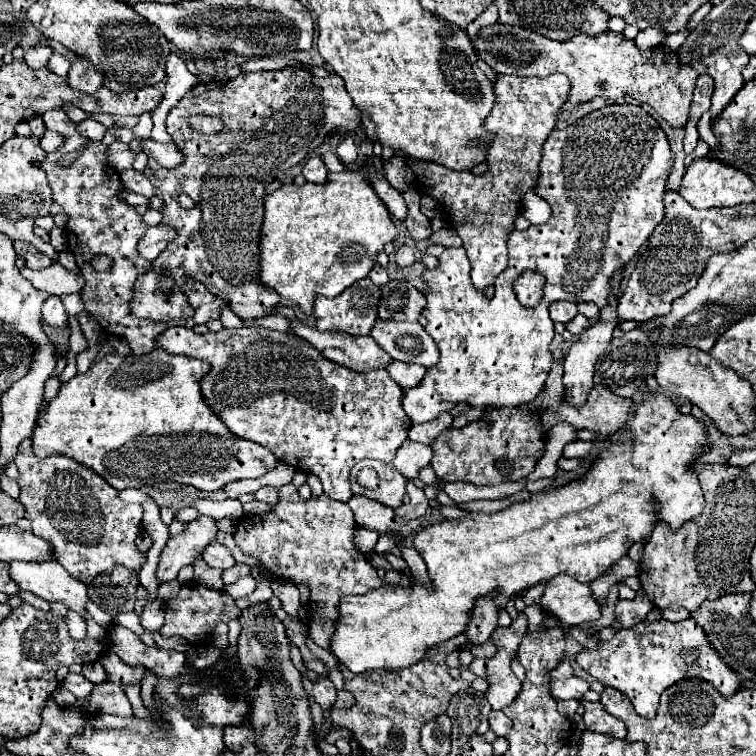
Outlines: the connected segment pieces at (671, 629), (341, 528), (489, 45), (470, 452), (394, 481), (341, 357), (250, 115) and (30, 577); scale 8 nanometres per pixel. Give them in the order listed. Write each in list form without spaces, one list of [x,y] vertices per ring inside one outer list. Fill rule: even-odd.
[[[667,619],[655,623],[641,621],[633,629],[619,629],[615,637],[599,645],[595,653],[579,651],[577,663],[605,687],[613,687],[625,693],[631,699],[635,711],[647,719],[655,717],[661,693],[677,681],[697,677],[711,683],[725,697],[741,687],[741,681],[735,681],[735,673],[711,647],[705,631],[695,623],[695,619],[677,623],[671,623]]]
[[[293,483],[279,487],[279,505],[273,507],[273,513],[245,515],[243,519],[237,521],[237,527],[235,527],[235,541],[241,547],[241,551],[259,559],[273,577],[291,581],[295,585],[307,583],[311,587],[309,633],[311,633],[313,643],[317,643],[323,649],[329,649],[331,633],[335,631],[339,599],[345,595],[363,595],[369,591],[369,587],[383,585],[383,581],[377,575],[377,569],[357,551],[357,547],[353,547],[353,533],[355,533],[355,521],[351,517],[351,509],[347,503],[329,499],[327,495],[321,495],[317,499],[311,497],[303,501]]]
[[[493,23],[479,31],[473,49],[479,57],[503,75],[521,77],[545,77],[551,73],[563,73],[569,77],[571,93],[561,111],[571,111],[575,105],[591,101],[595,97],[619,99],[631,97],[639,103],[649,105],[663,117],[671,127],[685,127],[689,119],[691,97],[695,89],[697,71],[677,65],[677,53],[665,55],[661,47],[641,51],[633,41],[625,41],[619,33],[599,33],[597,37],[575,35],[567,41],[547,39],[531,29],[511,27]]]
[[[553,361],[541,393],[525,405],[487,409],[485,415],[463,429],[445,429],[431,447],[435,451],[431,467],[441,481],[465,481],[473,485],[497,485],[503,481],[525,479],[545,453],[547,433],[557,423],[569,423],[575,429],[589,429],[601,435],[617,433],[633,411],[633,401],[611,393],[605,385],[595,385],[579,409],[565,399],[563,363]]]
[[[363,459],[359,463],[355,463],[355,467],[351,469],[351,489],[353,495],[365,495],[373,501],[379,501],[381,505],[387,505],[391,509],[399,507],[403,503],[405,497],[405,477],[391,465],[391,463],[383,463],[383,461],[375,461],[375,459]],[[363,467],[373,467],[379,475],[379,489],[377,491],[367,491],[365,487],[361,487],[357,483],[357,473]]]
[[[279,307],[275,313],[287,315],[293,323],[293,331],[313,345],[329,359],[351,371],[367,373],[371,369],[385,369],[393,359],[375,345],[373,337],[339,337],[339,333],[319,333],[317,329],[305,327],[295,319],[295,311],[291,307]]]
[[[283,69],[241,73],[229,81],[199,83],[187,91],[175,107],[171,107],[165,125],[173,145],[183,153],[185,159],[179,167],[165,169],[150,158],[144,174],[155,187],[155,195],[165,203],[161,209],[161,225],[175,229],[177,237],[161,251],[149,272],[139,275],[135,281],[133,297],[129,301],[133,315],[163,323],[193,317],[191,305],[187,303],[182,288],[187,277],[203,283],[215,297],[223,297],[231,311],[243,321],[271,315],[273,309],[281,305],[281,297],[269,289],[263,289],[257,277],[263,195],[255,195],[255,191],[263,191],[267,183],[279,179],[287,169],[301,163],[327,139],[329,131],[353,131],[359,127],[359,109],[351,101],[343,79],[339,75],[321,79],[311,75],[307,69]],[[189,115],[219,117],[223,119],[225,127],[221,133],[207,137],[189,129]],[[181,193],[195,201],[191,211],[181,211]],[[163,275],[175,279],[171,297],[165,297],[159,291]]]
[[[13,561],[9,565],[9,575],[21,589],[31,591],[45,601],[65,601],[71,611],[85,615],[87,587],[75,581],[75,577],[71,577],[57,561],[47,561],[43,565]]]

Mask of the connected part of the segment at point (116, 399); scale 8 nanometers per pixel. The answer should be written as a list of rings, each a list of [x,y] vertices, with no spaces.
[[[155,349],[147,355],[129,355],[129,357],[119,357],[119,355],[105,355],[103,359],[99,359],[97,363],[93,363],[93,367],[89,367],[87,373],[81,373],[81,375],[75,375],[67,385],[61,385],[57,397],[51,401],[51,407],[47,407],[47,413],[41,413],[39,419],[37,419],[37,427],[35,427],[35,433],[33,433],[33,449],[35,449],[35,455],[37,457],[47,457],[51,455],[53,451],[55,453],[63,453],[75,461],[81,461],[83,465],[87,465],[89,469],[93,469],[95,473],[99,473],[109,485],[113,485],[117,491],[121,489],[141,489],[143,485],[151,485],[145,493],[155,499],[155,503],[159,507],[167,507],[171,511],[179,511],[183,507],[193,507],[193,501],[181,501],[183,497],[179,495],[177,497],[177,491],[169,491],[169,489],[153,489],[153,483],[185,483],[185,485],[195,485],[197,489],[201,491],[219,491],[223,489],[227,483],[231,481],[237,481],[237,479],[257,479],[257,477],[263,477],[265,473],[269,473],[271,469],[275,469],[277,465],[277,459],[275,455],[261,447],[261,445],[255,445],[247,439],[241,439],[241,437],[235,437],[227,425],[211,411],[211,407],[207,407],[203,395],[201,395],[201,385],[199,381],[203,379],[203,375],[207,375],[207,371],[211,369],[209,363],[205,361],[199,361],[199,359],[191,359],[191,357],[185,357],[185,355],[173,355],[165,349]]]

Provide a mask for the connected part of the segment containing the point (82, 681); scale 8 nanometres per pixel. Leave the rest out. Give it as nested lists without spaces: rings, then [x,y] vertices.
[[[67,673],[63,683],[61,683],[65,689],[69,689],[77,699],[85,699],[91,695],[91,689],[93,689],[93,683],[87,681],[83,675],[77,675],[77,673]]]

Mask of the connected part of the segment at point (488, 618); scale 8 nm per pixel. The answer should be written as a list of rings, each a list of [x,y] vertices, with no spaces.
[[[481,597],[471,615],[471,625],[467,627],[467,649],[487,643],[491,633],[497,629],[497,605],[493,597]]]

